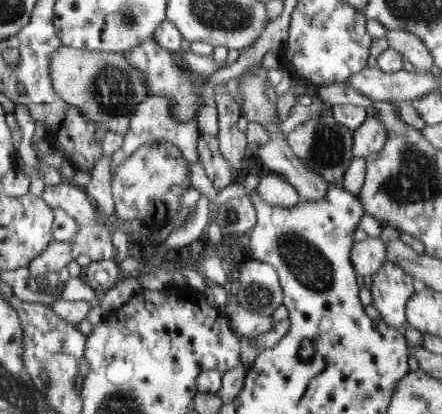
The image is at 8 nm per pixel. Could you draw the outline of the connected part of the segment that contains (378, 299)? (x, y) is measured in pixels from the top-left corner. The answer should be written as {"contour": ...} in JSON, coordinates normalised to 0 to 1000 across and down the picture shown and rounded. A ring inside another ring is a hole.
{"contour":[[[871,635],[839,664],[839,729],[860,763],[857,778],[898,800],[919,773],[919,729],[946,688],[889,635]]]}

